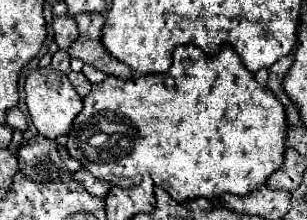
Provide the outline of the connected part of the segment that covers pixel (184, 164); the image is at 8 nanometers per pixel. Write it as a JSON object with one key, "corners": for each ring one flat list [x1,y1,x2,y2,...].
{"corners":[[184,44,178,46,174,50,174,58,172,58,172,66,170,66,170,88,164,84,166,78,164,74,148,74,148,76,134,76,130,80,120,80,116,76,108,76,102,84,94,84,92,92,84,98,84,108,82,112,76,116,74,120,74,136,72,132,68,134,68,152,72,158,80,160,84,164,84,168,94,174,96,178,102,180,110,180,114,186,122,186,122,188,130,188,130,186,138,186,144,174,150,174,156,186,162,186,174,200,186,200,186,198,216,198,224,192,236,194,236,196,244,196,252,190,256,190,260,184,264,184,268,180,268,176,272,172,276,172,276,168,280,168,280,164,284,162,284,136,288,132,288,124,286,124,286,110,280,104,280,100,266,88,260,86,254,78,252,72,246,70,246,66,242,64,240,56,236,54,236,50,232,46,222,46,214,56,202,52,198,46,194,44]]}

